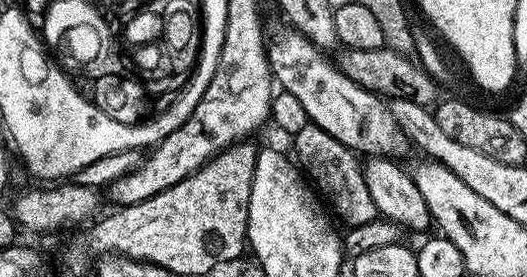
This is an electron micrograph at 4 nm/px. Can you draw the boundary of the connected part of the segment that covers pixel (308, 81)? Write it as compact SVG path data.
M288 31L289 33L277 33L268 38L267 56L269 58L269 70L273 73L273 80L282 90L290 92L299 99L306 112L308 120L312 124L317 125L323 131L327 131L327 135L331 135L335 139L339 139L339 143L343 143L354 153L368 156L373 159L397 159L400 153L410 152L411 144L409 138L399 127L399 123L395 119L395 115L391 115L388 104L378 94L367 91L363 87L359 87L351 79L347 79L347 75L343 75L340 69L332 60L328 61L326 54L318 49L316 45L312 45L306 37L296 31Z

